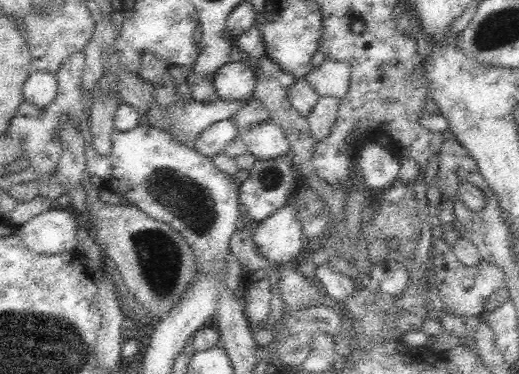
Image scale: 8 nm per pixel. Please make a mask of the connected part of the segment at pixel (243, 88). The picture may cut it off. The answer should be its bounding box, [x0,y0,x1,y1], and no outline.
[213,58,255,101]

